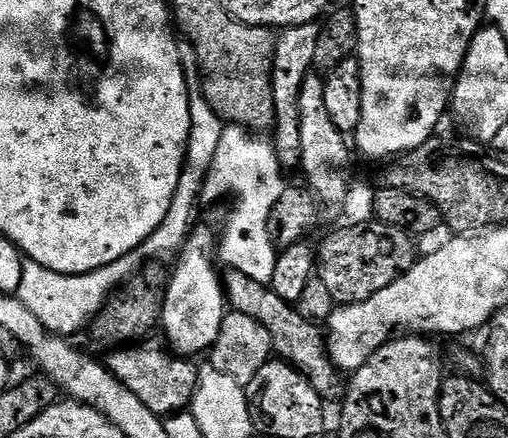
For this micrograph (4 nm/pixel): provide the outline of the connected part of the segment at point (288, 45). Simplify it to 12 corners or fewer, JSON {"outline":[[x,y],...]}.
{"outline":[[321,24],[276,37],[271,143],[282,169],[301,163],[299,90],[314,71]]}

